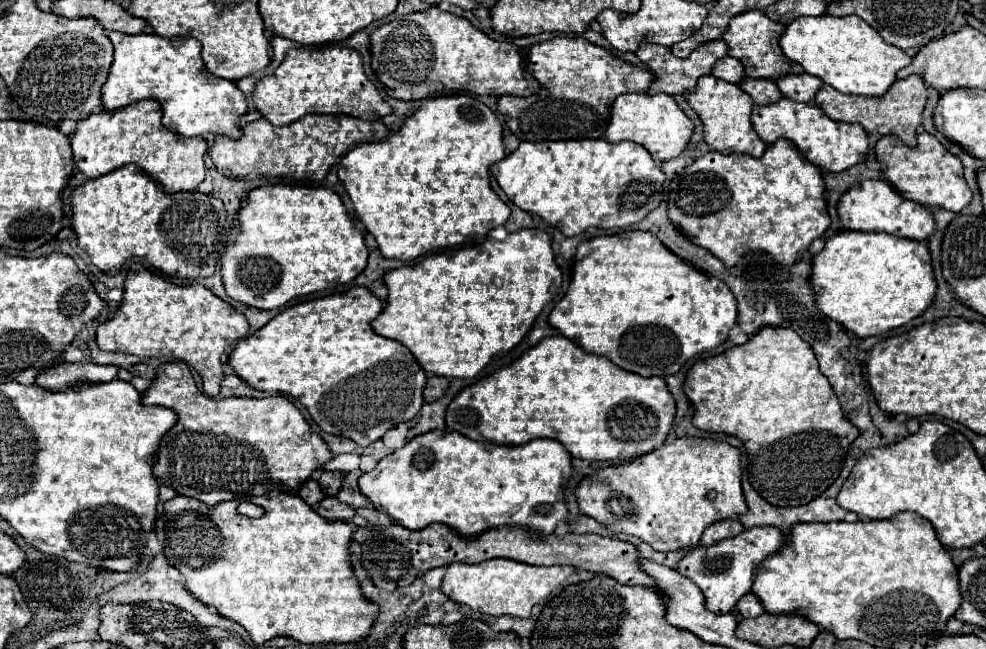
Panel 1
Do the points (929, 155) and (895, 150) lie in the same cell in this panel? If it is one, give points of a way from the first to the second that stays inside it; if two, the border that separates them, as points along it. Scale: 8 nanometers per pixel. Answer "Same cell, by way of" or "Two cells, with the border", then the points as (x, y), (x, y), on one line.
Same cell, by way of (909, 152)

